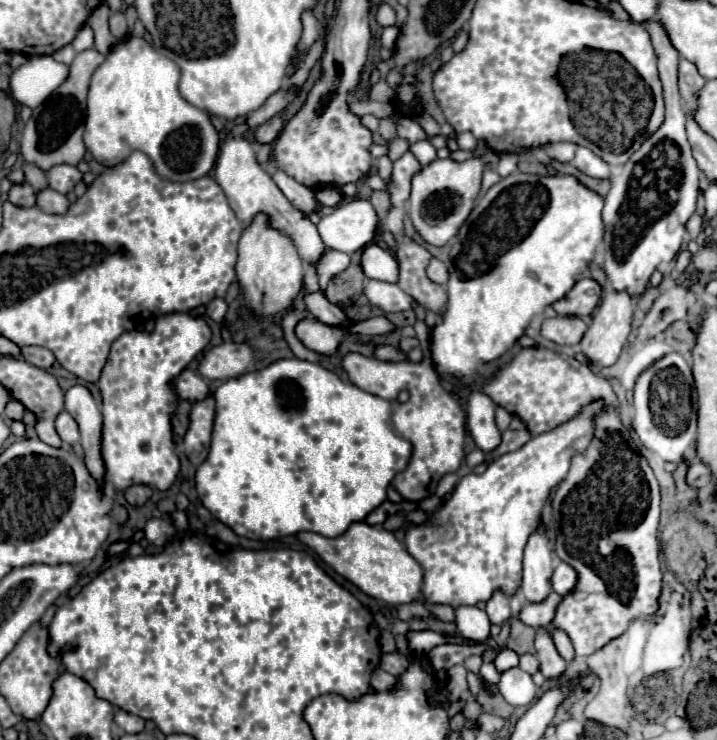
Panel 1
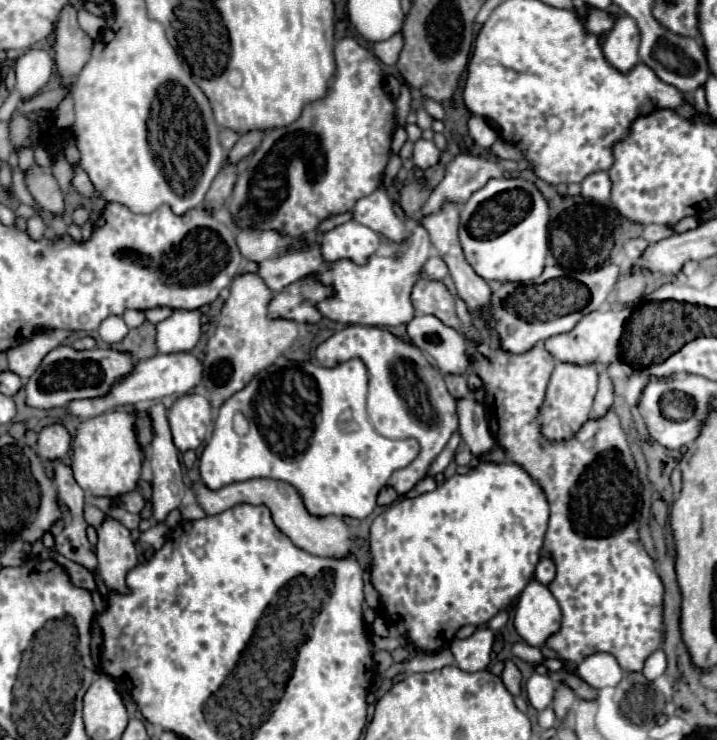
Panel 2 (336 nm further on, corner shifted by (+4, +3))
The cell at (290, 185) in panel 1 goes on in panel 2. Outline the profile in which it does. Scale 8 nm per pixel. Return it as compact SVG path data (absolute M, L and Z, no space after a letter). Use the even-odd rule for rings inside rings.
M376 189L372 195L368 195L356 203L356 207L352 209L354 221L374 229L376 233L382 233L388 241L392 241L396 245L408 243L410 229L400 217L396 217L392 207L394 205L392 205L390 197L386 195L386 191Z

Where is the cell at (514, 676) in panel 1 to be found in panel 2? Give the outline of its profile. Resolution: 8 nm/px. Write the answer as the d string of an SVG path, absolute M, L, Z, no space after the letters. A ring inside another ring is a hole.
M534 673L528 683L526 683L526 691L528 691L528 701L534 709L542 711L546 707L550 707L552 699L554 699L554 681L548 675L540 675Z

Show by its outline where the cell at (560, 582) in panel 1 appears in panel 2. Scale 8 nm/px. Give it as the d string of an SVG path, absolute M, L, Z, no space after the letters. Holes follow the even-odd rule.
M542 557L536 565L536 573L534 573L534 579L540 581L542 585L548 585L552 579L554 579L554 563L550 557Z

